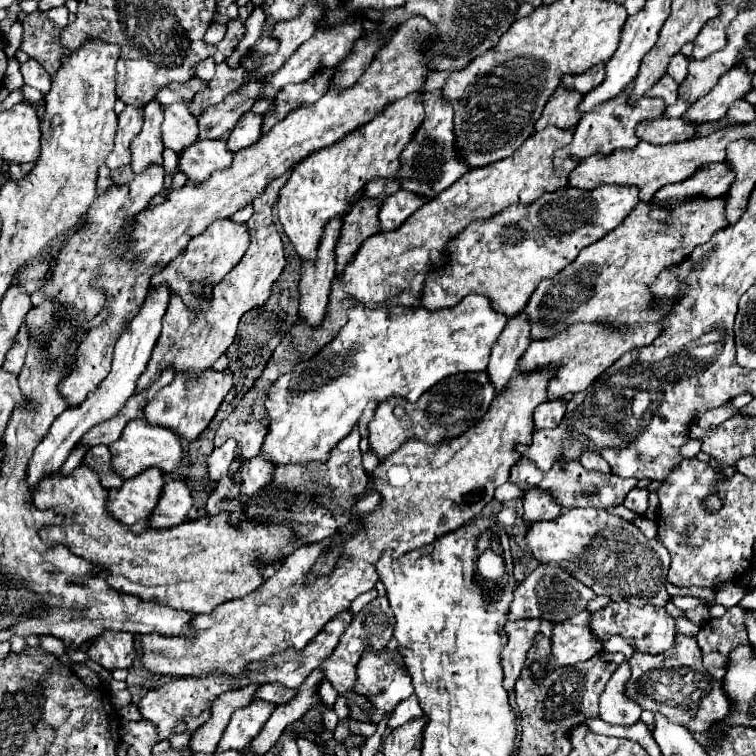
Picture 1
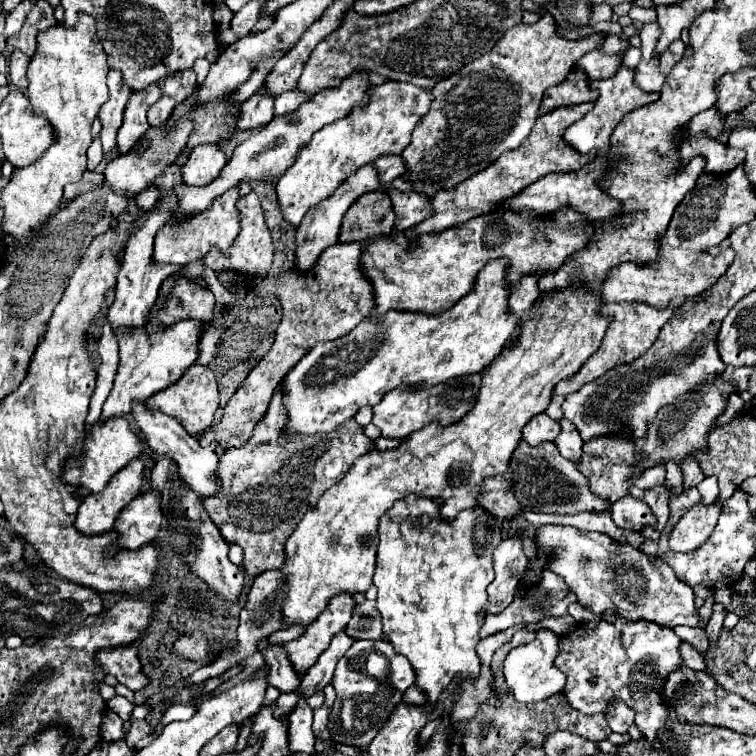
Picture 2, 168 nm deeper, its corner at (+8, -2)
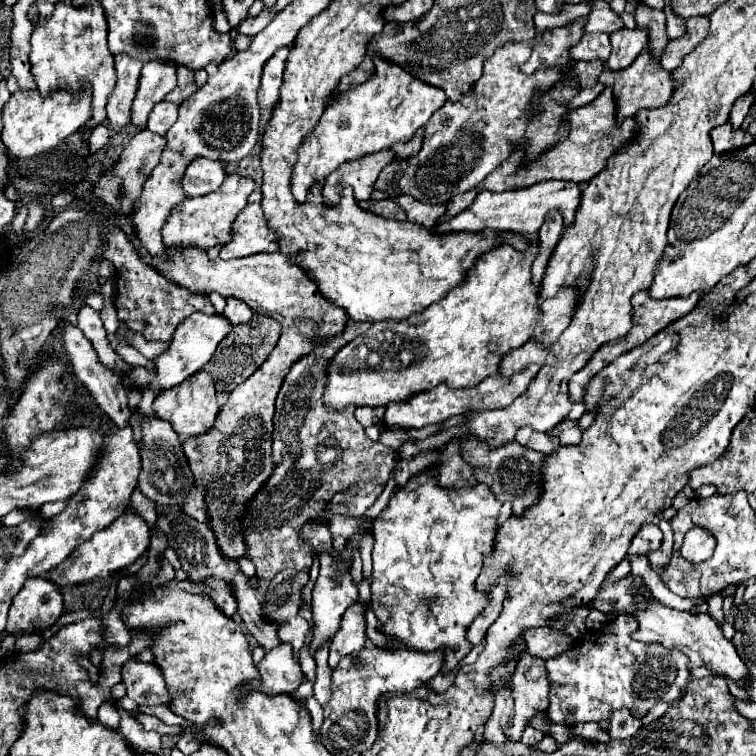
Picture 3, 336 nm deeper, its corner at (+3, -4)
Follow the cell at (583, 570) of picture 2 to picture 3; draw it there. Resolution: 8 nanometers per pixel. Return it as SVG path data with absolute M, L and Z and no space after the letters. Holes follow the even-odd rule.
M634 590L634 600L636 602L646 602L650 604L646 610L636 610L630 614L638 622L638 630L632 632L636 640L644 642L660 642L668 648L678 648L690 658L690 668L694 666L706 666L712 670L712 674L726 674L732 680L736 680L740 686L744 686L744 678L748 674L742 658L736 652L736 646L724 638L720 626L716 620L712 620L708 614L696 614L696 612L682 612L664 606L660 600L648 600L640 590Z

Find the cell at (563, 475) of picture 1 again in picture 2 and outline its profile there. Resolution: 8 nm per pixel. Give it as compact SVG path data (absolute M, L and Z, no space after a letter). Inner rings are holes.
M523 440L511 456L507 472L491 476L483 482L481 502L489 514L497 520L513 520L519 512L545 512L545 514L577 514L577 512L601 512L609 506L607 500L591 494L587 480L577 472L575 464L565 460L553 442L529 446Z

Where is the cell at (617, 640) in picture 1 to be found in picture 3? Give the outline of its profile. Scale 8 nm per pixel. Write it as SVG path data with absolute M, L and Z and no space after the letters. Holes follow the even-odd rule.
M620 710L620 714L612 714L610 724L612 724L612 728L608 734L614 740L632 738L638 732L638 728L642 726L642 722L636 722L636 718L632 718L632 714L628 714L628 710Z

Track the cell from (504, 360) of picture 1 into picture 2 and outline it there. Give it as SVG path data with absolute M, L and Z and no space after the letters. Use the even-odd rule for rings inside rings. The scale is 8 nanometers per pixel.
M523 276L523 280L519 280L515 288L511 288L511 298L509 298L511 312L515 312L517 316L523 316L523 312L533 304L535 294L539 294L537 280L539 276Z

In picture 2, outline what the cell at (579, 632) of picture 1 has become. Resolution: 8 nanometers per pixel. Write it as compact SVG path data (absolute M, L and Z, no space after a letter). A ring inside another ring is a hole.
M537 630L537 638L533 642L517 646L509 652L503 664L503 676L505 676L505 682L513 688L517 700L539 702L563 690L565 676L553 666L553 658L559 654L559 640L561 636L553 634L551 630Z

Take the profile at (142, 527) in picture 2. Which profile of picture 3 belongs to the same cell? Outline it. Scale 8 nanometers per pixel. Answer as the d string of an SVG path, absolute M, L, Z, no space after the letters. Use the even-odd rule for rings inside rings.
M128 510L112 526L108 526L108 530L96 532L88 542L84 542L84 546L80 546L80 550L76 550L76 554L72 554L72 558L68 558L60 566L56 566L52 570L52 574L48 574L48 578L58 586L72 586L72 584L100 580L120 568L126 568L132 562L136 562L148 550L148 546L150 546L148 522L138 512Z

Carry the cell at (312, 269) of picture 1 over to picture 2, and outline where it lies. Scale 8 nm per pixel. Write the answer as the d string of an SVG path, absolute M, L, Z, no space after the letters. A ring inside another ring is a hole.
M367 164L367 168L359 168L359 172L355 172L355 176L349 176L347 178L347 184L341 184L339 186L339 192L335 192L335 196L329 196L327 200L323 200L323 204L317 204L315 208L311 208L311 212L307 212L307 216L303 216L299 228L297 228L297 268L301 268L301 272L307 272L317 256L327 248L327 246L333 246L339 236L339 230L341 230L341 220L347 212L347 208L361 196L361 194L367 194L367 192L375 192L379 190L381 184L379 184L379 172L375 168L375 164Z

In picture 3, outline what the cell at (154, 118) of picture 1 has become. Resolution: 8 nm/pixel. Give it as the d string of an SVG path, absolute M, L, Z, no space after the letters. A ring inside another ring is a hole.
M158 62L144 66L140 76L140 86L132 104L132 126L136 130L144 130L152 106L164 100L164 96L174 88L176 88L174 66L160 66Z

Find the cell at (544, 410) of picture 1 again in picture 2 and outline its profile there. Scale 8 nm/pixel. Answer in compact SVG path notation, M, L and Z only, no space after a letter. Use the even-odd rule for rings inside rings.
M539 414L523 426L523 440L527 444L539 446L541 442L553 442L559 436L559 430L561 428L557 420L551 420L547 414Z

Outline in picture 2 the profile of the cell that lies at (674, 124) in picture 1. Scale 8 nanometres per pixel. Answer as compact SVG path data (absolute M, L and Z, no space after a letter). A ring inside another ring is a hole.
M709 108L701 114L697 114L689 126L687 126L687 136L695 136L695 134L705 134L709 138L717 138L723 132L725 126L725 116L721 112L717 112L717 108Z

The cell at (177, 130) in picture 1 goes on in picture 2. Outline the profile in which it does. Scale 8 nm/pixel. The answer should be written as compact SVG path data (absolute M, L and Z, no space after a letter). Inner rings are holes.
M161 96L159 102L155 102L149 112L147 112L147 120L151 124L151 128L157 128L157 126L163 126L165 120L171 118L171 112L175 108L175 100L167 98L167 96Z

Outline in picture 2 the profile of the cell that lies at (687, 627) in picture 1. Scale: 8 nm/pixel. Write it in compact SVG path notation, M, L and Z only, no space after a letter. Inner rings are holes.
M687 642L681 644L681 656L683 656L683 662L685 662L687 668L691 668L691 670L695 670L695 672L707 672L703 656L699 656Z

